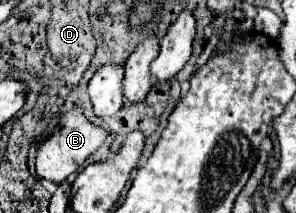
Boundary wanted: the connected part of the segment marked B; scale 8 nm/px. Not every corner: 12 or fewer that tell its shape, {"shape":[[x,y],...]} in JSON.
{"shape":[[79,109],[39,145],[37,175],[59,185],[105,143]]}

